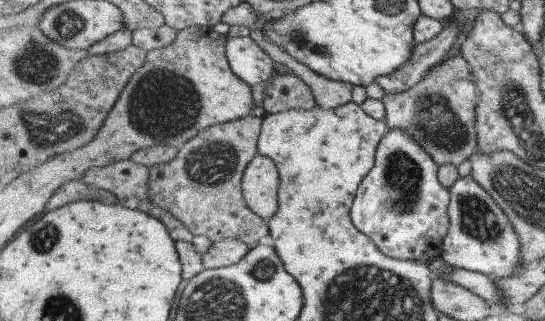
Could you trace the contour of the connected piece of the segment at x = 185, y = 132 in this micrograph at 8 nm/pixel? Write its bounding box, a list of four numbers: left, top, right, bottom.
[23,29,255,199]

